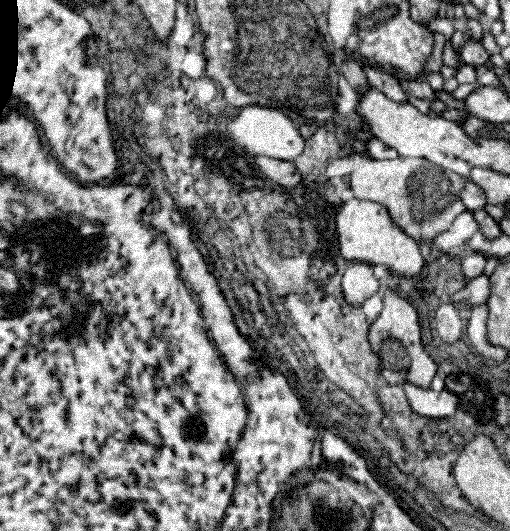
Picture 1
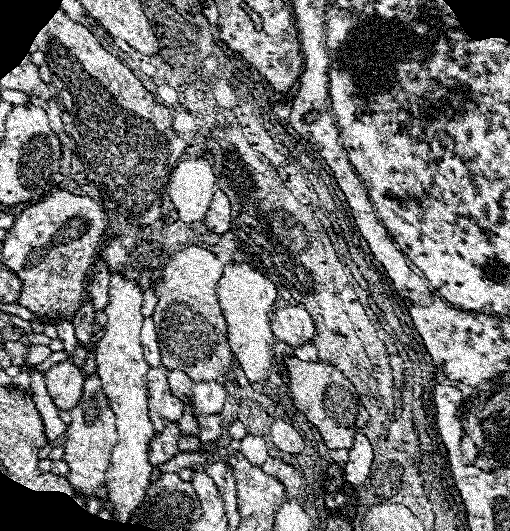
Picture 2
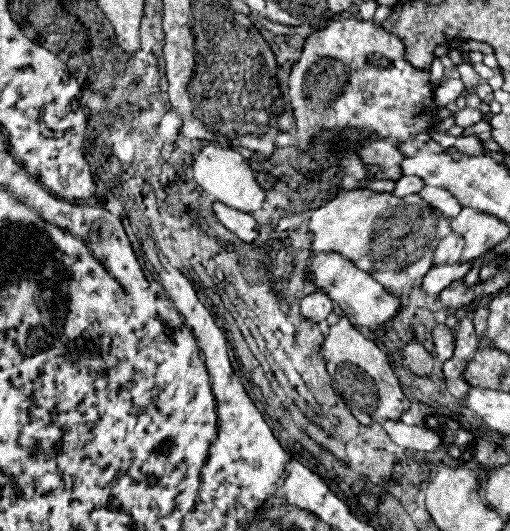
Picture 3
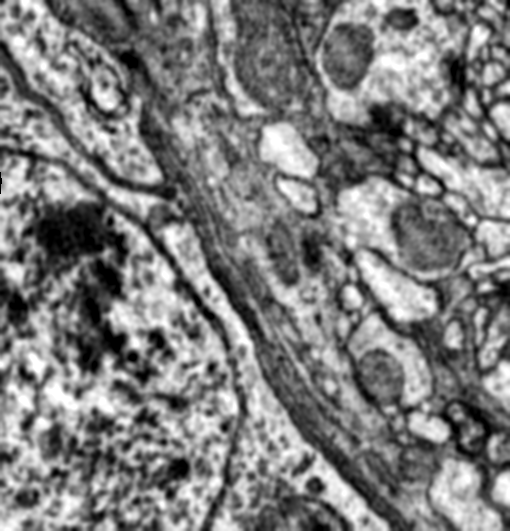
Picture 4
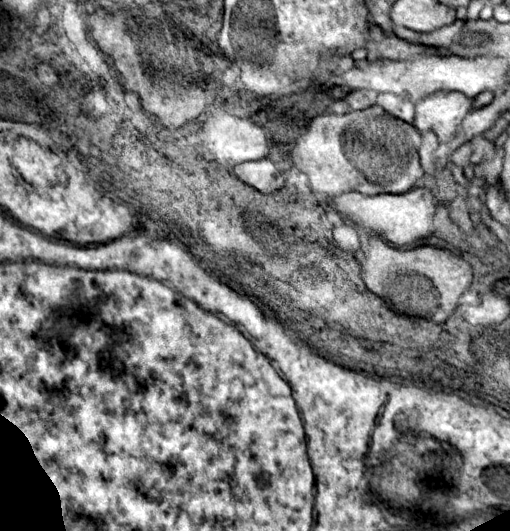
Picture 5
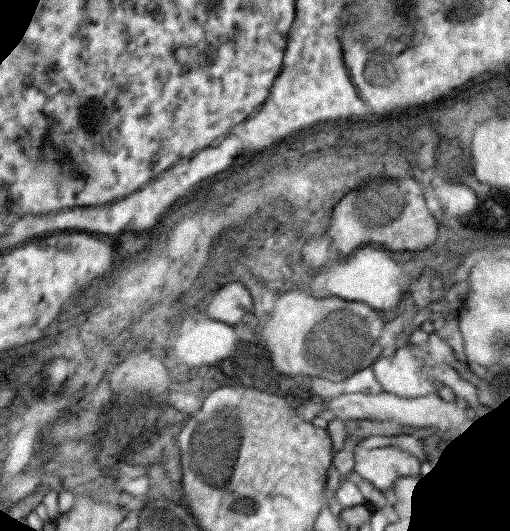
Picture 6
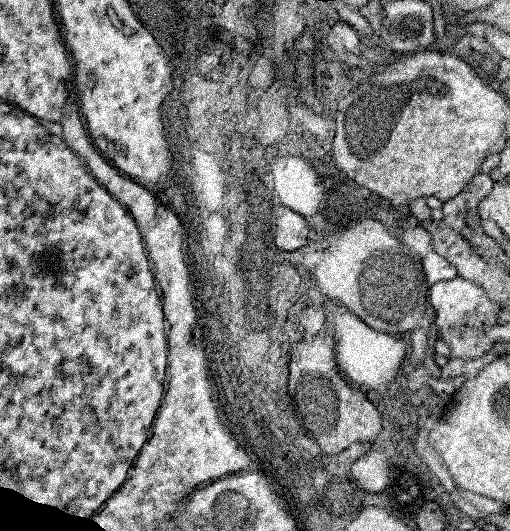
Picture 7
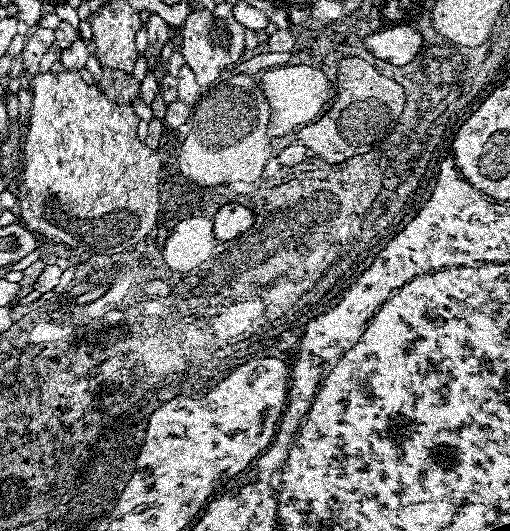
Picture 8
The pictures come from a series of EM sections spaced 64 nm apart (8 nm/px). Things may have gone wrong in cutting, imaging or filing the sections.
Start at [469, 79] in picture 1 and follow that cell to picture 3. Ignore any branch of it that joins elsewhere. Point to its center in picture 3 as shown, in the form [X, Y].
[470, 117]

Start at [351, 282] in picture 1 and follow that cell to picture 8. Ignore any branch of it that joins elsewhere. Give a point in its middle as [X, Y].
[292, 155]

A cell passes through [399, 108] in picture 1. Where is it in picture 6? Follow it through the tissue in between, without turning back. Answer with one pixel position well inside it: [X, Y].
[431, 410]

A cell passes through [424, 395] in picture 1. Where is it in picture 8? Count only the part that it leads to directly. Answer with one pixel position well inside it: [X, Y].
[395, 46]

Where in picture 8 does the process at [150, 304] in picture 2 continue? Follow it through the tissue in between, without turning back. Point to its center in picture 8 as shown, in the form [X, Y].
[176, 114]

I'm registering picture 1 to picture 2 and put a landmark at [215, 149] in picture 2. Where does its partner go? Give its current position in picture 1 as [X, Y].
[215, 133]

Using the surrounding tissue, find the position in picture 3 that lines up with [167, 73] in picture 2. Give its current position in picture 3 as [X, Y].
[139, 79]

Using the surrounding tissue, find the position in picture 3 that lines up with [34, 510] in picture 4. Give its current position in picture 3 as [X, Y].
[23, 507]

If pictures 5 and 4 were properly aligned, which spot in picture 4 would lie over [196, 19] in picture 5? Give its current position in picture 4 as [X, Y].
[299, 27]

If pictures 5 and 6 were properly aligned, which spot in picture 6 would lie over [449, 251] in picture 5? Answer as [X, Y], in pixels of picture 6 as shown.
[414, 248]

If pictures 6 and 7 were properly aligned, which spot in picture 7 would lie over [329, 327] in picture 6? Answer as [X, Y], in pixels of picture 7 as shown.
[370, 289]

